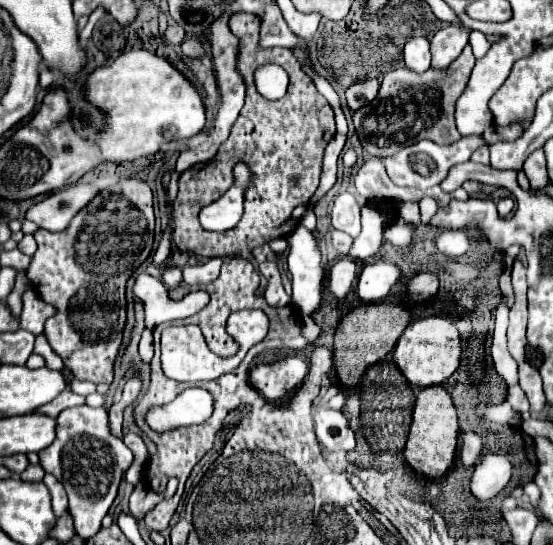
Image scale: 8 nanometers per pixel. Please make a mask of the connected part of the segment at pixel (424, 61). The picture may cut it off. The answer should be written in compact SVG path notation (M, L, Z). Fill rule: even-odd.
M411 38L405 44L405 66L413 72L423 74L431 66L431 54L429 54L429 40L427 38Z

